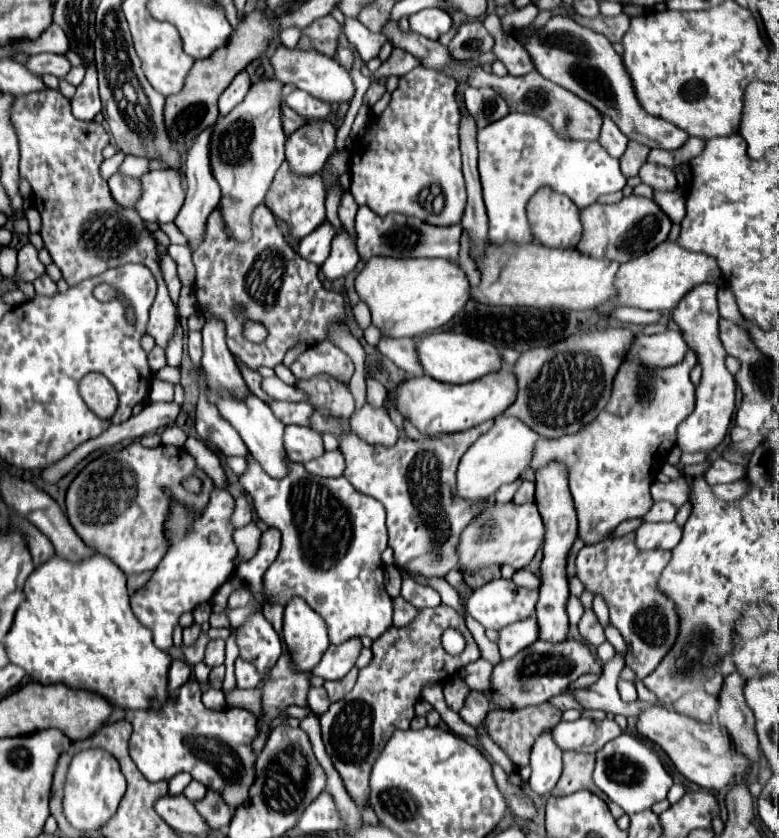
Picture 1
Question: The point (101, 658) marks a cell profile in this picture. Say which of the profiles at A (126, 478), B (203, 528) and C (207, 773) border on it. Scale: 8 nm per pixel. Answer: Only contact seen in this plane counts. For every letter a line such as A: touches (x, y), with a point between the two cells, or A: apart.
A: touches (113, 562)
B: touches (144, 625)
C: touches (142, 708)

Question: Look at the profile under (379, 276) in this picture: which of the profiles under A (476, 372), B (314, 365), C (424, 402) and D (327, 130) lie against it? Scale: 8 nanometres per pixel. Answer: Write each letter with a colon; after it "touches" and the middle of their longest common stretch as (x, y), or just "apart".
A: touches (429, 332)
B: apart
C: apart
D: apart

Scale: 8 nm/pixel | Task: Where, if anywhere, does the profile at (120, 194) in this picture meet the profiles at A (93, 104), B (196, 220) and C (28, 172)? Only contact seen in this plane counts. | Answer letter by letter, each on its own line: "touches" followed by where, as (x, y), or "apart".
A: apart
B: apart
C: touches (113, 199)

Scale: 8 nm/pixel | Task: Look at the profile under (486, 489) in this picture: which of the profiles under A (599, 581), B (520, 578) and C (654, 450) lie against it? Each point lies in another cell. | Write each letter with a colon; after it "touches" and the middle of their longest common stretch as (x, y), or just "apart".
A: apart
B: apart
C: touches (535, 452)

